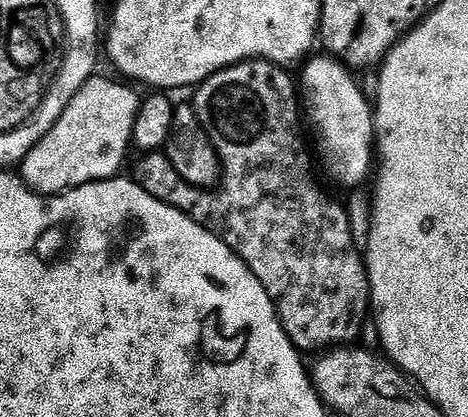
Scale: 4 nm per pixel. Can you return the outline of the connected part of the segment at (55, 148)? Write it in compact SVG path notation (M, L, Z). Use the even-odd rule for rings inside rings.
M95 74L80 86L56 126L23 158L20 175L27 188L43 196L56 196L98 180L113 180L121 173L118 171L126 160L126 151L132 148L140 96L130 89L133 87L129 83L102 75Z

